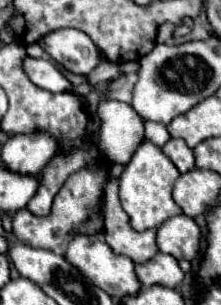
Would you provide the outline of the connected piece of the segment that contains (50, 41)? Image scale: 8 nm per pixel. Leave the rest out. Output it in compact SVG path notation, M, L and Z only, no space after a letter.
M78 29L52 31L42 41L38 41L38 45L42 45L42 49L56 63L74 75L90 75L90 71L94 71L104 61L94 41Z

